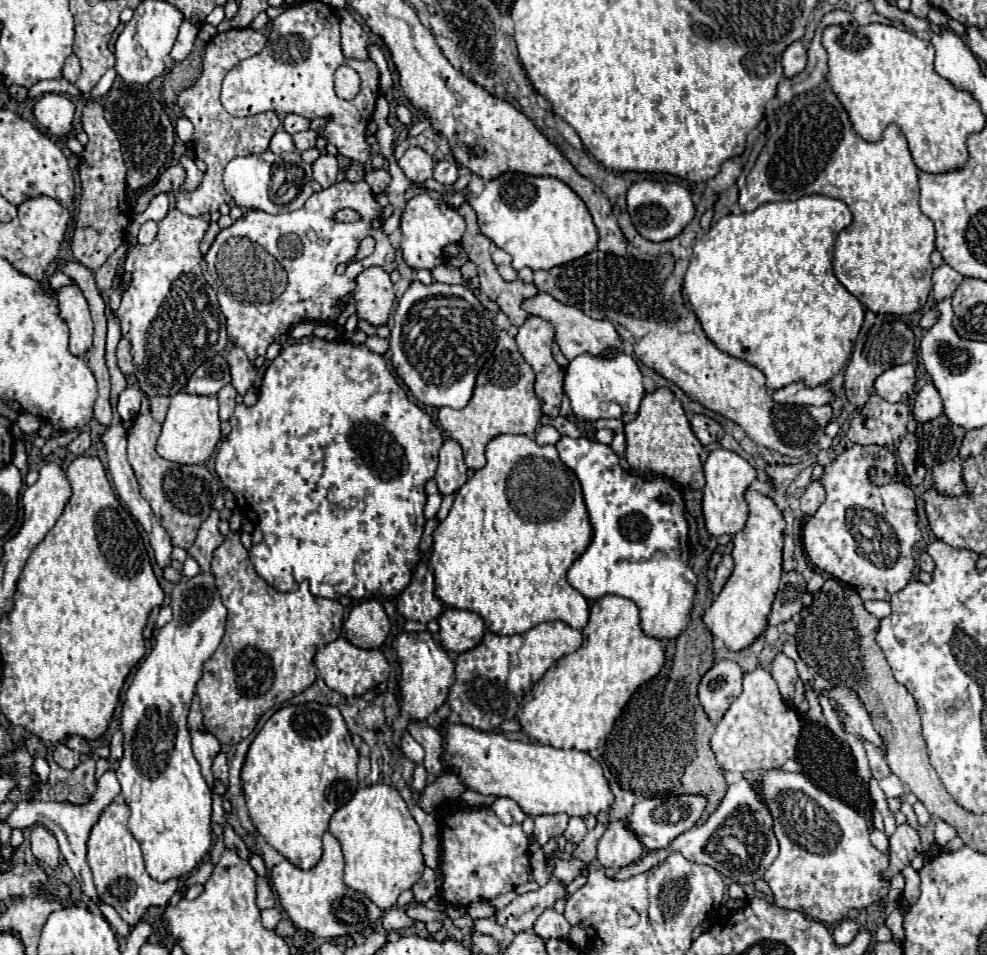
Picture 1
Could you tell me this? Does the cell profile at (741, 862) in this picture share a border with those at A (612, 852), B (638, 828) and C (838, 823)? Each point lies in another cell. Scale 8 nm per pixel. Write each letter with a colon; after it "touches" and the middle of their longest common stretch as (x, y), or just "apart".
A: touches (627, 864)
B: touches (673, 839)
C: touches (771, 819)

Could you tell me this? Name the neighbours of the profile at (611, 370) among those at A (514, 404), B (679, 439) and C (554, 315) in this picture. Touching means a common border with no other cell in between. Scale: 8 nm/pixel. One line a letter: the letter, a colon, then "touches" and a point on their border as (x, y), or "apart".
A: apart
B: touches (640, 403)
C: touches (589, 353)

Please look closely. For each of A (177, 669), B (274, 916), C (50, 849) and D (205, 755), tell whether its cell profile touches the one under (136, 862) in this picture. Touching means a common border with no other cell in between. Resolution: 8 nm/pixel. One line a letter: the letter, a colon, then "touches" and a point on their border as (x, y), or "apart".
A: touches (141, 851)
B: apart
C: apart
D: apart

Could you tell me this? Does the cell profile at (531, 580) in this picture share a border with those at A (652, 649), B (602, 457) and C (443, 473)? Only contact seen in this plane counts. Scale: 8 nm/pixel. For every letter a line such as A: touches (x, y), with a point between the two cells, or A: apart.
A: touches (588, 616)
B: touches (589, 523)
C: touches (463, 484)

